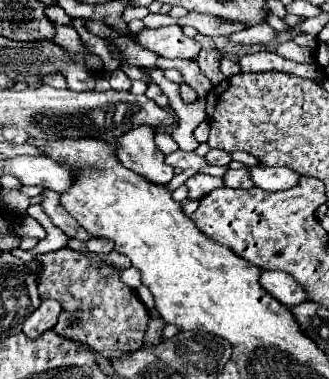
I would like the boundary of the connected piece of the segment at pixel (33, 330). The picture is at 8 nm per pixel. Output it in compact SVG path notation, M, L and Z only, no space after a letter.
M42 300L40 306L34 310L34 314L26 318L22 332L28 338L36 338L44 330L54 328L54 324L58 322L58 316L60 316L60 304L58 304L58 300Z

